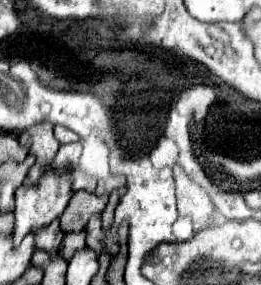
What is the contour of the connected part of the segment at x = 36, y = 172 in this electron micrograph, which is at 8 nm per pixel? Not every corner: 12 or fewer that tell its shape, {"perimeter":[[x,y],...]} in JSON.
{"perimeter":[[48,122],[26,130],[28,154],[36,158],[28,182],[36,184],[60,144]]}

